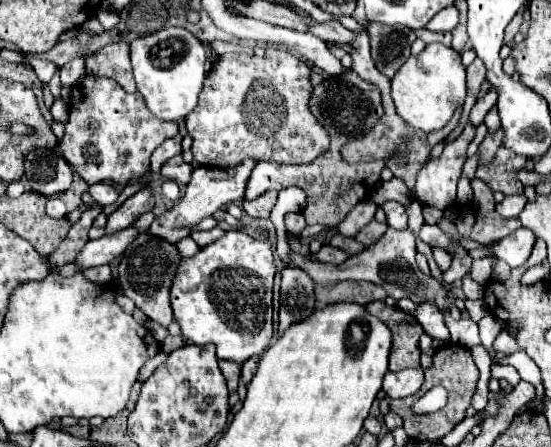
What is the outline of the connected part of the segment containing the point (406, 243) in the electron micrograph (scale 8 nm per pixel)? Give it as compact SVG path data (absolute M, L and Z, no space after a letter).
M387 229L385 235L375 243L369 245L365 251L349 257L345 263L341 265L331 265L331 263L319 263L315 259L309 259L309 253L301 253L301 251L289 251L289 259L291 265L303 269L315 283L319 285L329 285L329 283L337 283L343 279L365 279L371 281L375 285L381 285L387 295L391 295L395 301L399 299L411 299L413 303L425 303L431 301L435 303L443 315L449 315L451 305L457 301L453 289L445 283L441 283L439 279L431 277L431 275L423 275L415 263L415 235L413 231L397 231L397 229Z

